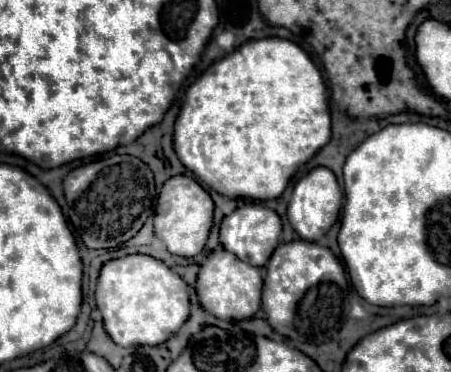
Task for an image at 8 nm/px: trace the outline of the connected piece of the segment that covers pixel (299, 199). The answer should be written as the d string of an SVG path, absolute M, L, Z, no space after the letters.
M316 167L306 177L302 177L294 187L294 193L288 205L288 221L302 239L318 241L338 221L340 207L342 207L342 191L336 181L336 175L328 167Z

